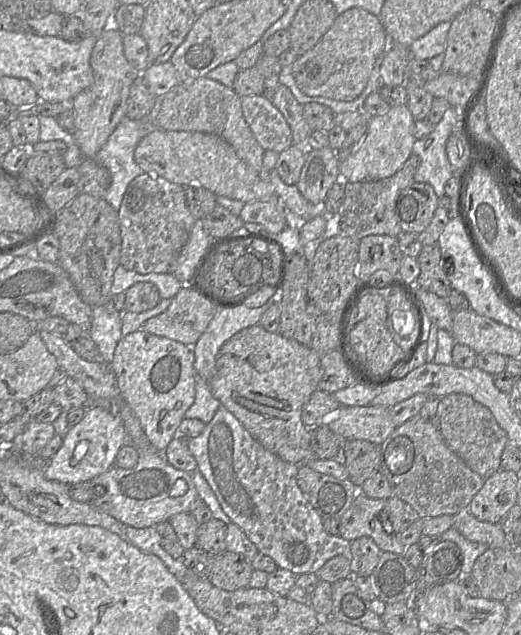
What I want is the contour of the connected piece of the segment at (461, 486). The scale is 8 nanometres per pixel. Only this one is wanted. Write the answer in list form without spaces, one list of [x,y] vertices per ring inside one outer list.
[[[419,414],[397,426],[380,445],[380,471],[390,483],[393,496],[408,503],[417,512],[419,519],[455,515],[462,509],[468,509],[486,480],[448,447],[437,423],[431,423]]]

